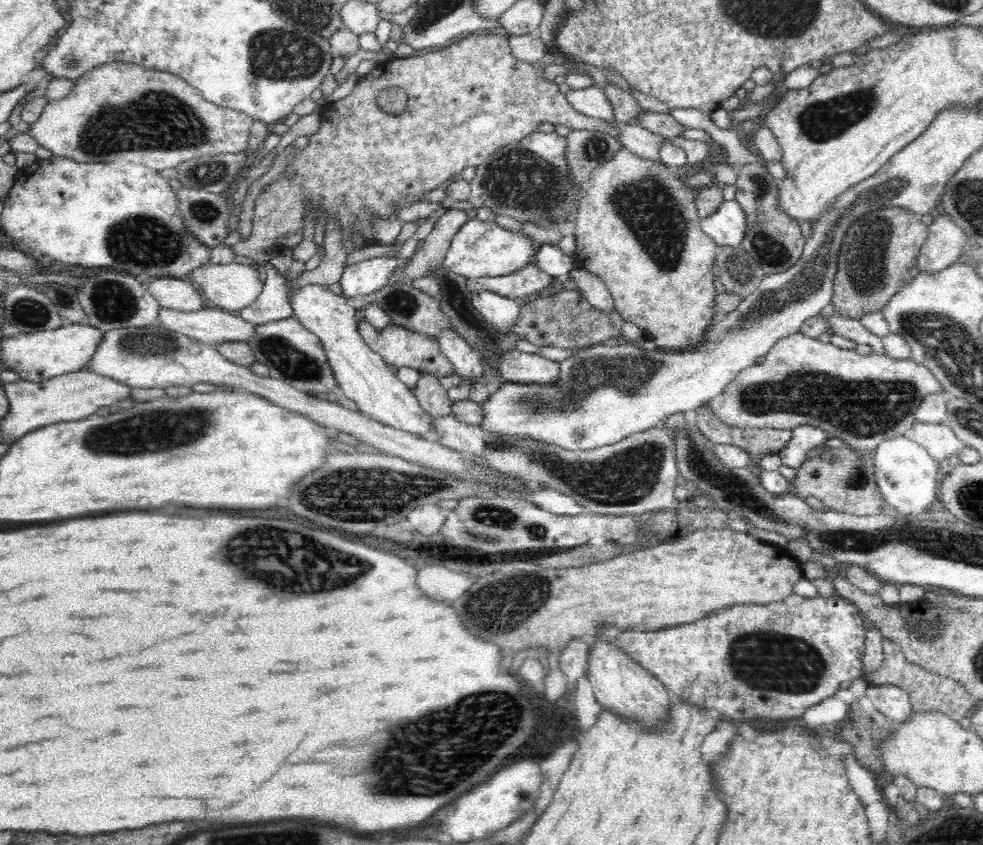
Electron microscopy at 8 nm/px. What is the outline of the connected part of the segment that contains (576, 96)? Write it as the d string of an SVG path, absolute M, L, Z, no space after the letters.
M592 86L579 90L570 89L566 92L569 106L582 115L604 120L614 119L614 109L601 88Z

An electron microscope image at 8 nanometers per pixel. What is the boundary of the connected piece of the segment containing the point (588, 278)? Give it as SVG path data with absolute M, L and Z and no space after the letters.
M574 268L568 273L567 278L576 283L582 296L592 307L603 312L617 312L614 297L598 276L583 268Z

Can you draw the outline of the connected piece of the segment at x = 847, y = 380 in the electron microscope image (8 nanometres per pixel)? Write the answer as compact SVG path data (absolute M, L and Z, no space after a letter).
M800 331L777 340L764 355L764 362L754 364L739 372L724 392L707 401L716 417L726 425L743 430L772 428L790 430L811 424L826 432L826 437L847 442L851 448L874 449L893 437L908 436L915 423L914 412L928 393L942 393L943 387L937 378L924 366L907 360L894 360L887 354L862 356L854 349L841 349L824 343Z

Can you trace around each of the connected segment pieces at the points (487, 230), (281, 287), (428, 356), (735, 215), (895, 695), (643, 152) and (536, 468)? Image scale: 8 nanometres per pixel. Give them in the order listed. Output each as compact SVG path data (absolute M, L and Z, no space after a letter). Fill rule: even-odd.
M468 219L451 240L442 266L467 278L504 276L525 267L532 255L536 254L536 240L524 233L514 233L501 228L495 222Z
M267 262L266 268L266 280L258 298L250 306L236 312L244 317L244 320L255 325L295 317L284 277L278 273L276 267L270 265L270 262Z
M365 319L359 322L359 333L375 353L378 353L386 363L397 368L415 368L420 372L430 372L436 378L444 378L444 376L454 374L454 365L450 363L448 357L444 356L437 339L426 335L426 333L417 333L394 323L390 323L382 330L377 330Z
M736 199L724 201L716 212L701 219L699 225L720 247L738 246L746 236L745 210Z
M869 684L865 697L871 709L882 712L894 723L907 721L914 712L908 693L896 685Z
M616 121L614 125L620 131L618 139L623 147L626 147L634 155L661 163L659 150L664 139L660 135L647 131L636 123L624 124L624 122Z
M452 414L433 417L432 425L436 429L433 434L436 443L458 452L482 456L495 470L509 472L535 486L545 484L548 489L572 497L586 512L600 512L600 508L608 508L608 514L626 516L676 506L674 489L679 471L675 447L672 446L672 439L668 441L668 433L658 431L656 426L615 444L584 450L566 449L516 435L485 432L478 425L459 421ZM614 508L620 508L620 512L612 512Z

